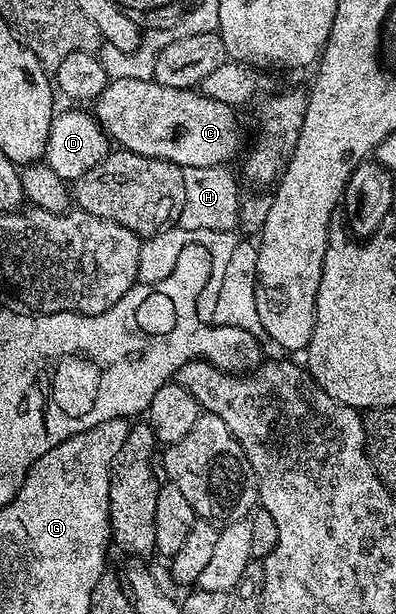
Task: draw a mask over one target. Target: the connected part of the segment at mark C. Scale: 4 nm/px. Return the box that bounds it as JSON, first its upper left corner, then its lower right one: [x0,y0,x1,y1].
[94,79,240,168]

